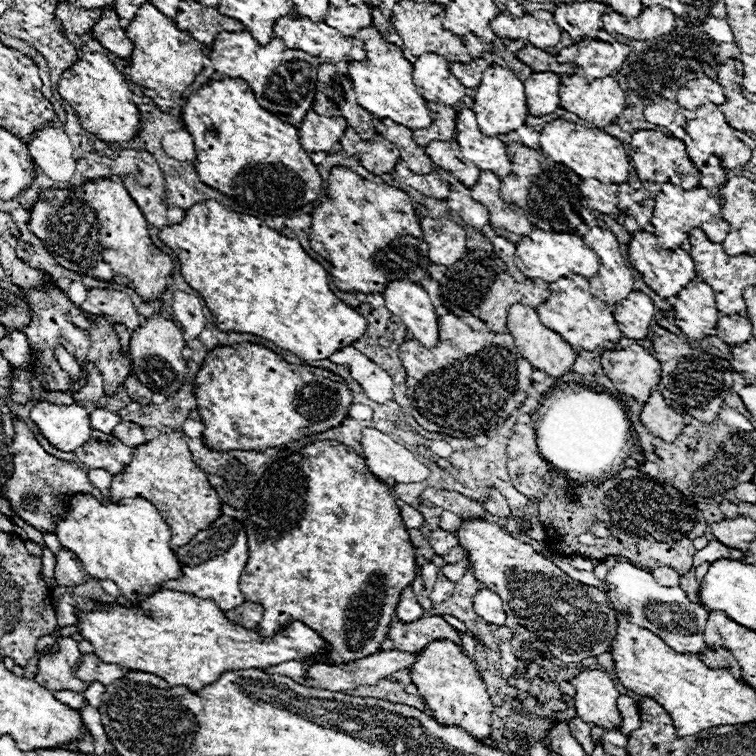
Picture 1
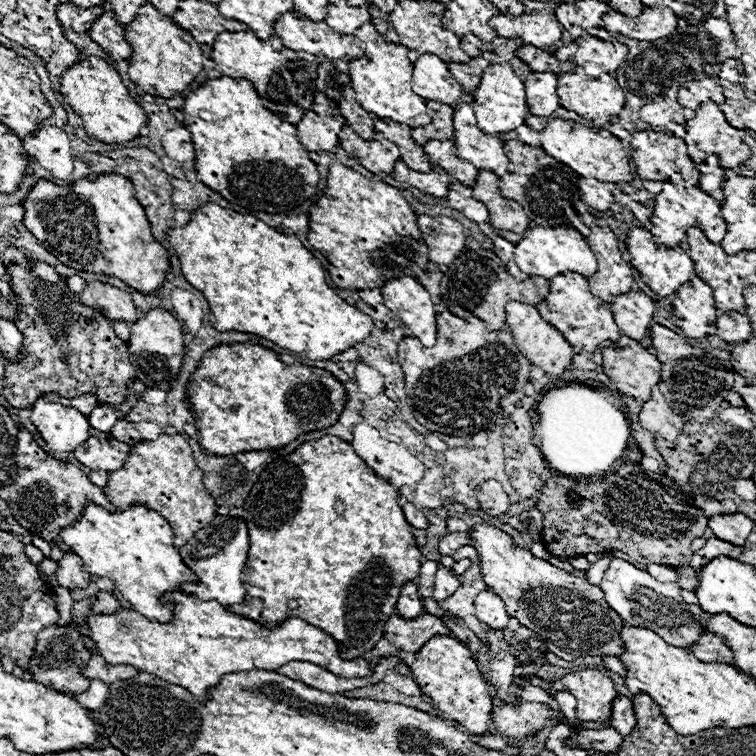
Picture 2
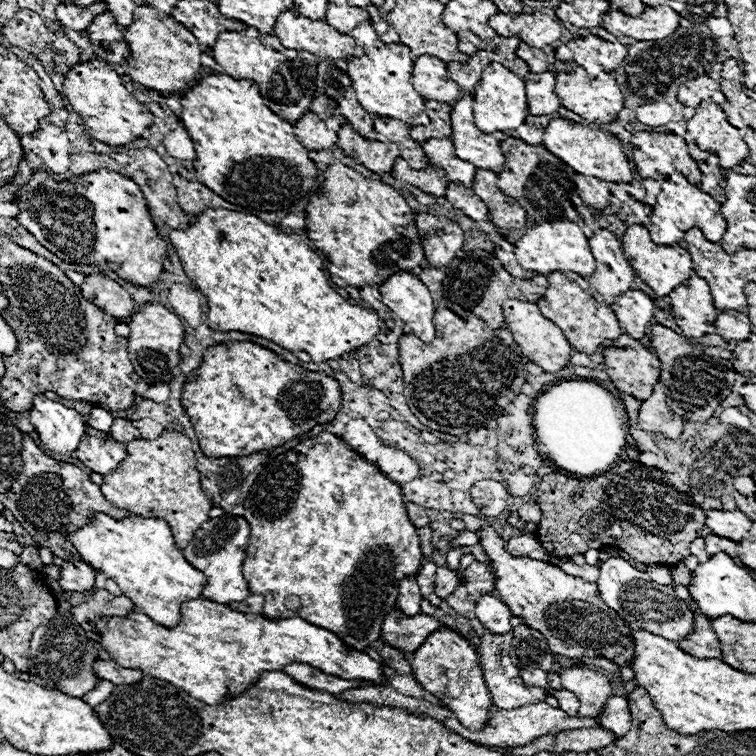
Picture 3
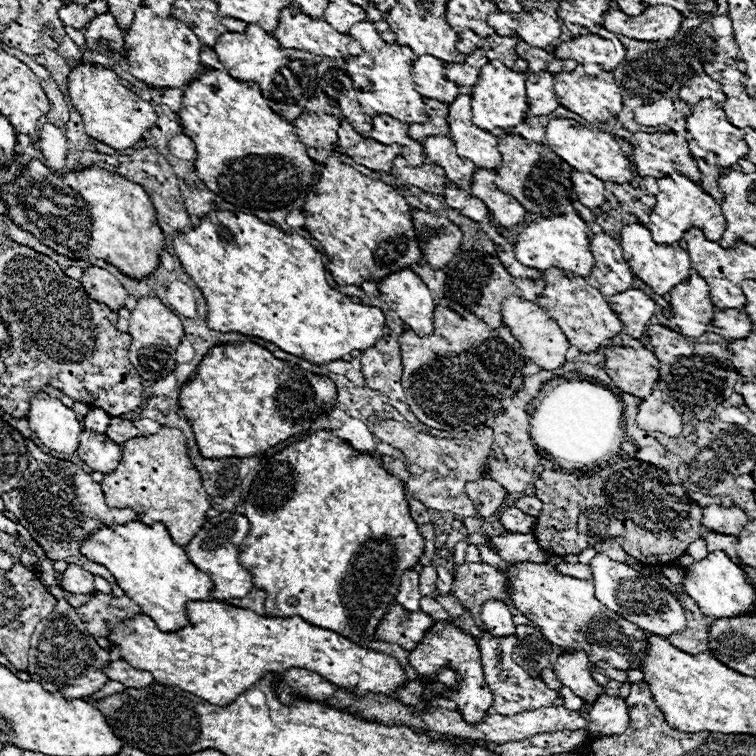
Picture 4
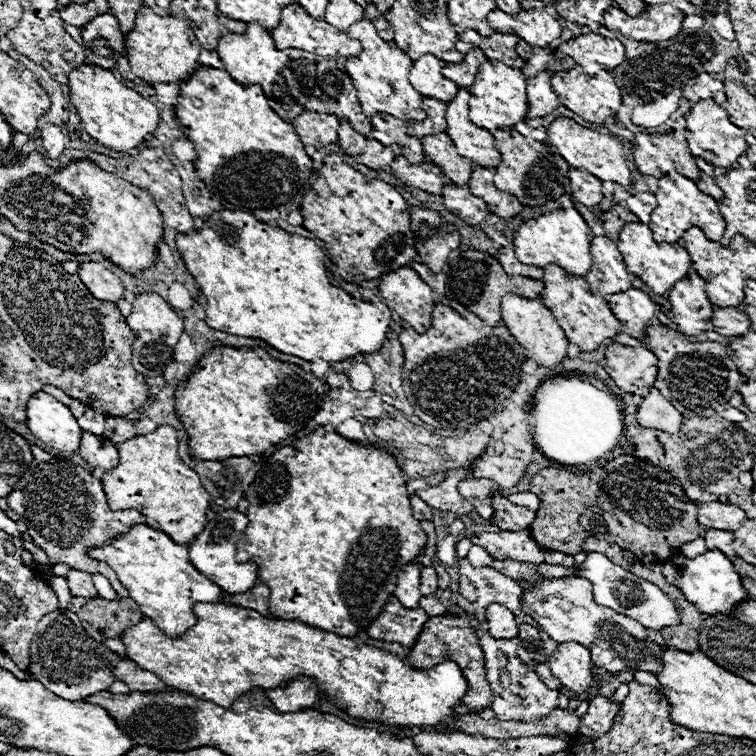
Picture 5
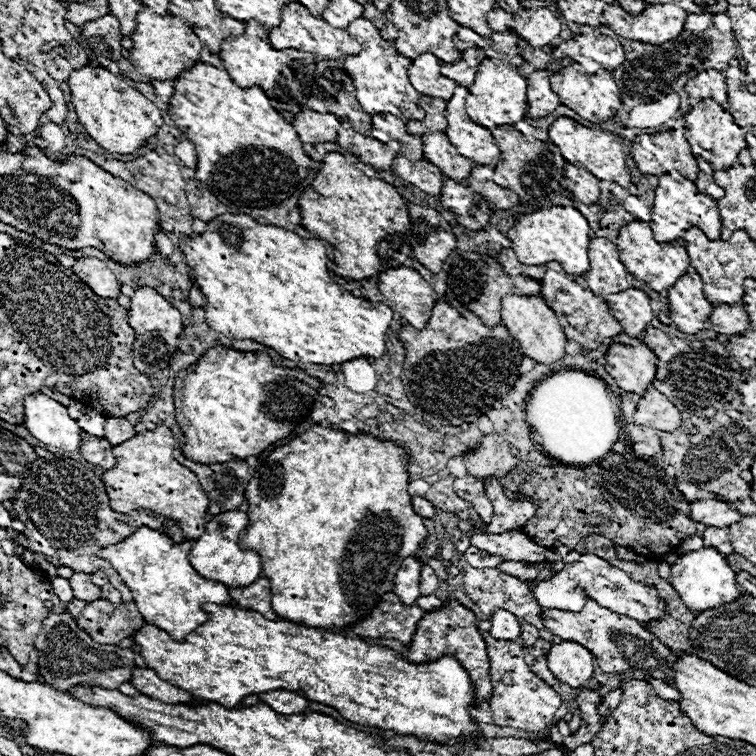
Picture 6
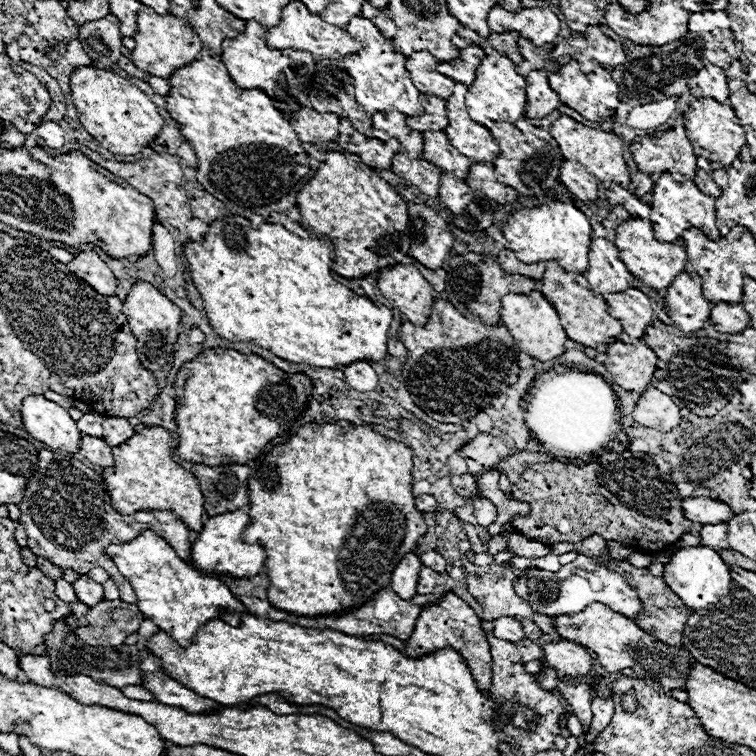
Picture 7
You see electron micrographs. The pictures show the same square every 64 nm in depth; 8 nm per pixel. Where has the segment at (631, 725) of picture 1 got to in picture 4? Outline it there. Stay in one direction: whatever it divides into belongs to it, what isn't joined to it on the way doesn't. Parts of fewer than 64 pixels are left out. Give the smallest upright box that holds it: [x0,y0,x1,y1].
[588,696,630,734]

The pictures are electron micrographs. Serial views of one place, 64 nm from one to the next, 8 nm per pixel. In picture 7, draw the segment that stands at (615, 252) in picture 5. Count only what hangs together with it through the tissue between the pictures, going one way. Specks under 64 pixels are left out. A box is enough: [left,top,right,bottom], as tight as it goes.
[584,238,634,294]

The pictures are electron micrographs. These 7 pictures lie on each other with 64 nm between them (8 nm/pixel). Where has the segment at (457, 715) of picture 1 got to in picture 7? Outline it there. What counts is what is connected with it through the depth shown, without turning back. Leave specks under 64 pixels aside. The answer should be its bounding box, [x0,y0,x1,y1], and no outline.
[406,592,492,692]

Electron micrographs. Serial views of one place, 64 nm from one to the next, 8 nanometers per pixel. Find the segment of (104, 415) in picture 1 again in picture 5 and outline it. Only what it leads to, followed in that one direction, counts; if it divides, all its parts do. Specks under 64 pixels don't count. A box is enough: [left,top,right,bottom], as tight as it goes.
[78,410,106,436]

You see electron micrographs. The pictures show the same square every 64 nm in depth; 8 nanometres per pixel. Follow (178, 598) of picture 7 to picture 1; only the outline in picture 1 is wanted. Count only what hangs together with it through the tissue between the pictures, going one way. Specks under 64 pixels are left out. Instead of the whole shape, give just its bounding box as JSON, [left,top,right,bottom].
[54,494,182,606]

